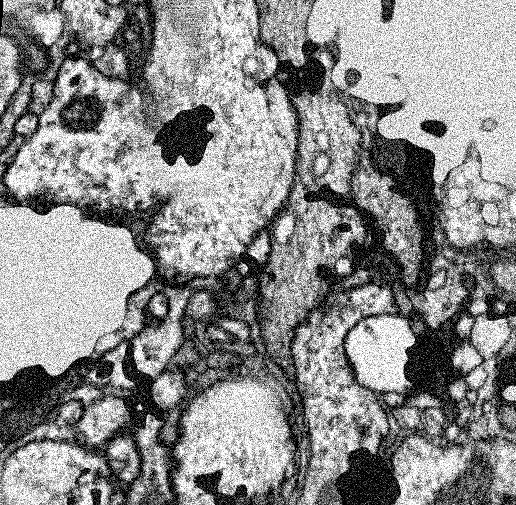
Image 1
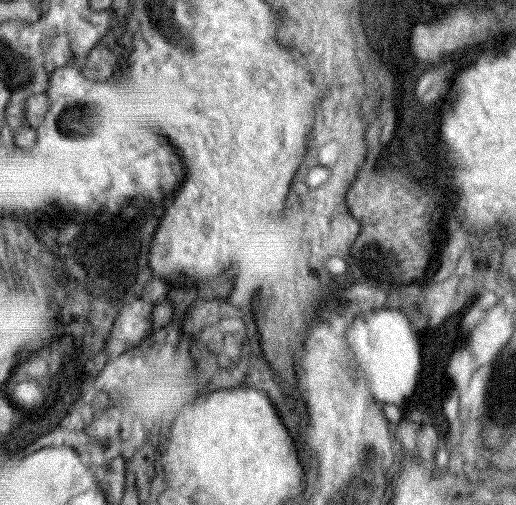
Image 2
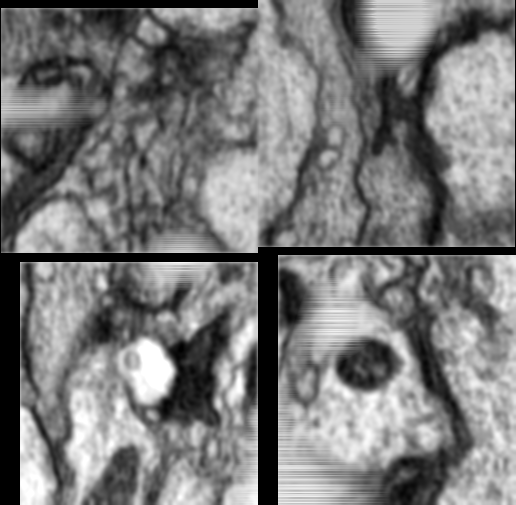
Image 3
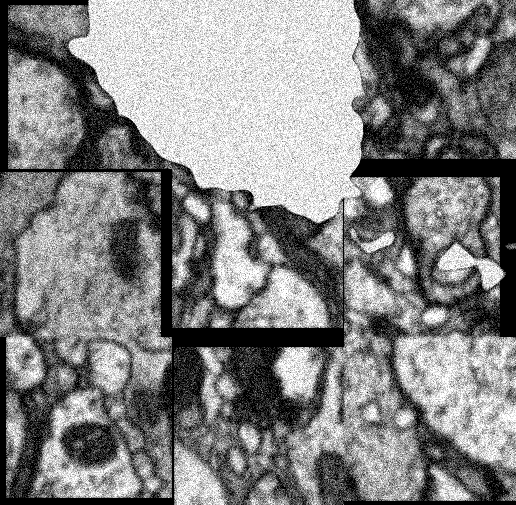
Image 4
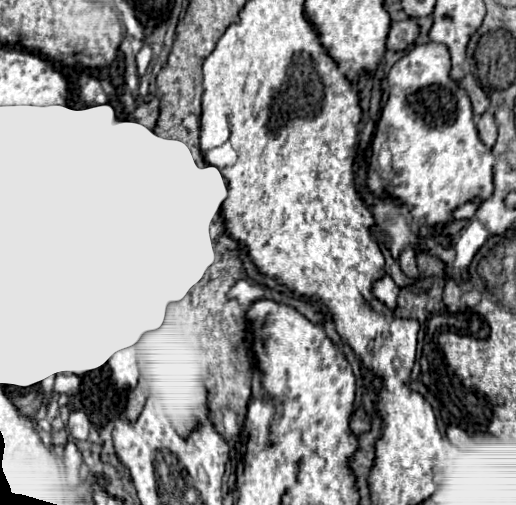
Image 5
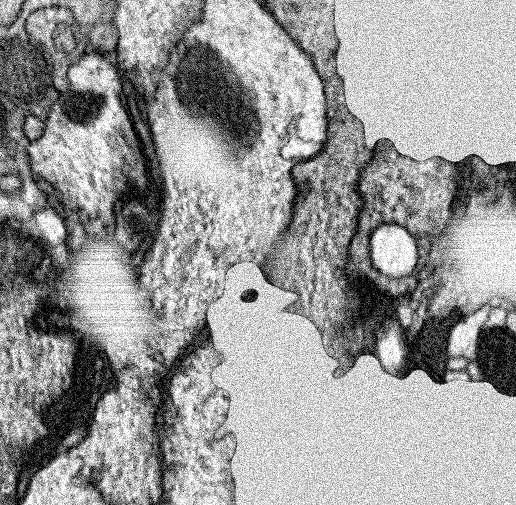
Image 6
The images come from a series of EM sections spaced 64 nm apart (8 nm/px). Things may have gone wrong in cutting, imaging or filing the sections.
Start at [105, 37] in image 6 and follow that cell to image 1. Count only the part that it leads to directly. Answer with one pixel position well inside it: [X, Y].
[115, 62]

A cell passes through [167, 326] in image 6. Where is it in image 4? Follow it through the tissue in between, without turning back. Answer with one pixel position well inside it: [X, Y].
[107, 277]

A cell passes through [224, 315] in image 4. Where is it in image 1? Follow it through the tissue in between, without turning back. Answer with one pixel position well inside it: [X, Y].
[123, 454]

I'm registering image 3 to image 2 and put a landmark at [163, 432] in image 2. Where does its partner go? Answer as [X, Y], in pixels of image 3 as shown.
[173, 177]

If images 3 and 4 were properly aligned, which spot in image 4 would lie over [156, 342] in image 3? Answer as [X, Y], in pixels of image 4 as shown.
[445, 336]

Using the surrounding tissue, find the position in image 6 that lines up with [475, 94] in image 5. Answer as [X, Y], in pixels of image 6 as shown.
[42, 100]

